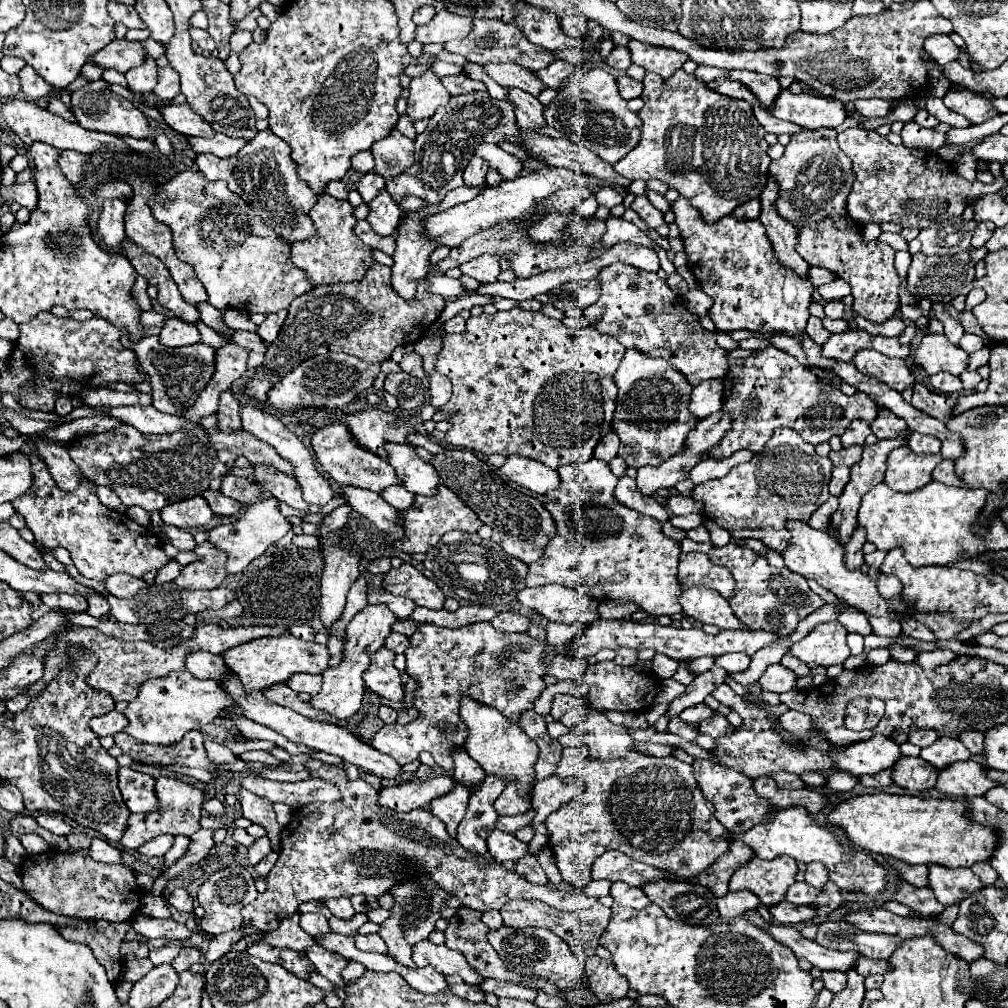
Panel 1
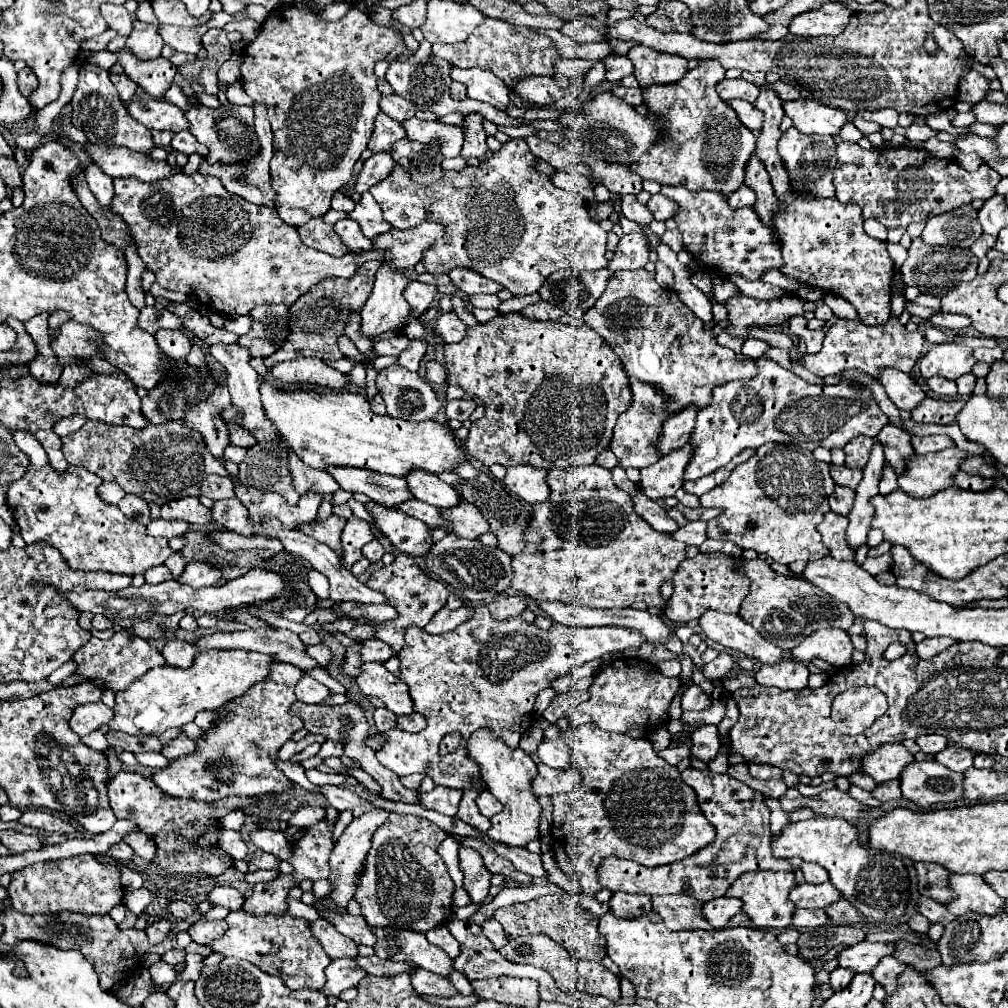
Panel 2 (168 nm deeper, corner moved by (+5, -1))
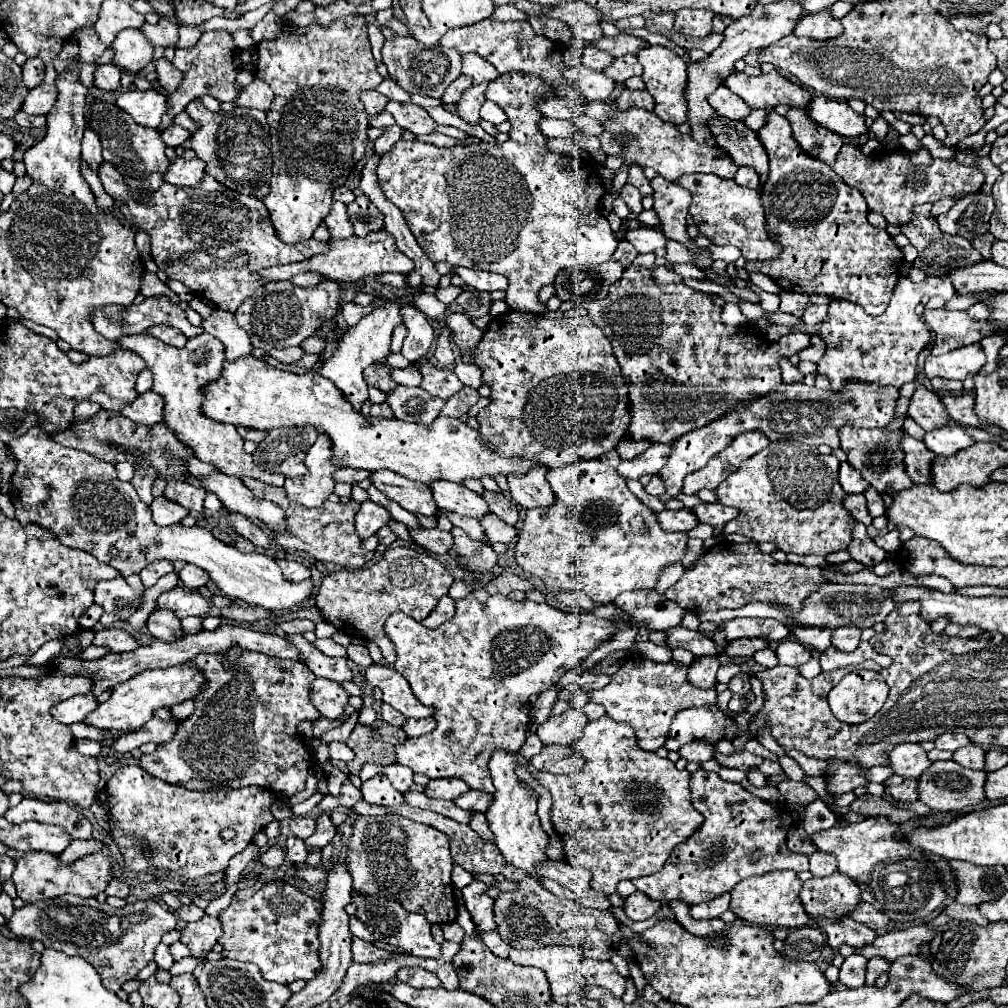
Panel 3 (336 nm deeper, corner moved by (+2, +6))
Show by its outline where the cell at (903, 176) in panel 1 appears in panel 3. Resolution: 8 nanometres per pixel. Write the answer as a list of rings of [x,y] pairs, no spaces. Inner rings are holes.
[[[844,144],[832,168],[848,186],[862,192],[872,212],[882,214],[888,224],[894,226],[908,224],[908,220],[912,220],[912,208],[918,204],[934,204],[942,198],[962,198],[978,192],[984,184],[984,174],[976,162],[972,166],[964,166],[956,160],[932,158],[932,164],[916,166],[910,159],[910,152],[905,150],[895,150],[883,156],[881,153],[866,156],[856,144]]]

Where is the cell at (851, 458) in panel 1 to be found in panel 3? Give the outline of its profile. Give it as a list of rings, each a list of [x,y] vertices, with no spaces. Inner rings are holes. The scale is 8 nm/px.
[[[848,462],[840,464],[840,484],[842,484],[844,492],[848,492],[848,494],[852,494],[852,492],[864,492],[864,488],[870,486],[860,476],[860,472],[856,472],[856,468],[852,468]]]

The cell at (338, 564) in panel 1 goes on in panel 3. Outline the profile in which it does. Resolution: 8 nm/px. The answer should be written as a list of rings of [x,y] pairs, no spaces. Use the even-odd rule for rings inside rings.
[[[366,500],[366,502],[362,502],[362,506],[356,512],[354,520],[356,520],[356,524],[354,524],[356,532],[364,540],[364,538],[374,536],[378,532],[378,528],[386,526],[388,520],[390,520],[390,514],[384,506],[378,506],[378,504]]]

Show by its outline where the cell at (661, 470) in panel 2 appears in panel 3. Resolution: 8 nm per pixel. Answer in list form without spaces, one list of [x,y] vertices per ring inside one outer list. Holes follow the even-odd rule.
[[[654,474],[654,476],[650,478],[648,486],[646,486],[646,492],[650,492],[652,496],[662,496],[662,494],[666,492],[666,488],[664,488],[664,480],[660,480],[660,476]]]

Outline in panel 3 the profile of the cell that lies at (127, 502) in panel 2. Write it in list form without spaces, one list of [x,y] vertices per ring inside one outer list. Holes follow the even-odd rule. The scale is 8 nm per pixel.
[[[138,466],[134,478],[130,480],[132,486],[136,488],[140,500],[142,500],[144,504],[148,504],[148,506],[150,506],[152,500],[154,500],[154,496],[152,496],[150,490],[152,490],[152,482],[154,482],[156,478],[158,478],[158,476],[156,476],[156,470],[154,470],[154,468],[150,468],[150,466]]]

